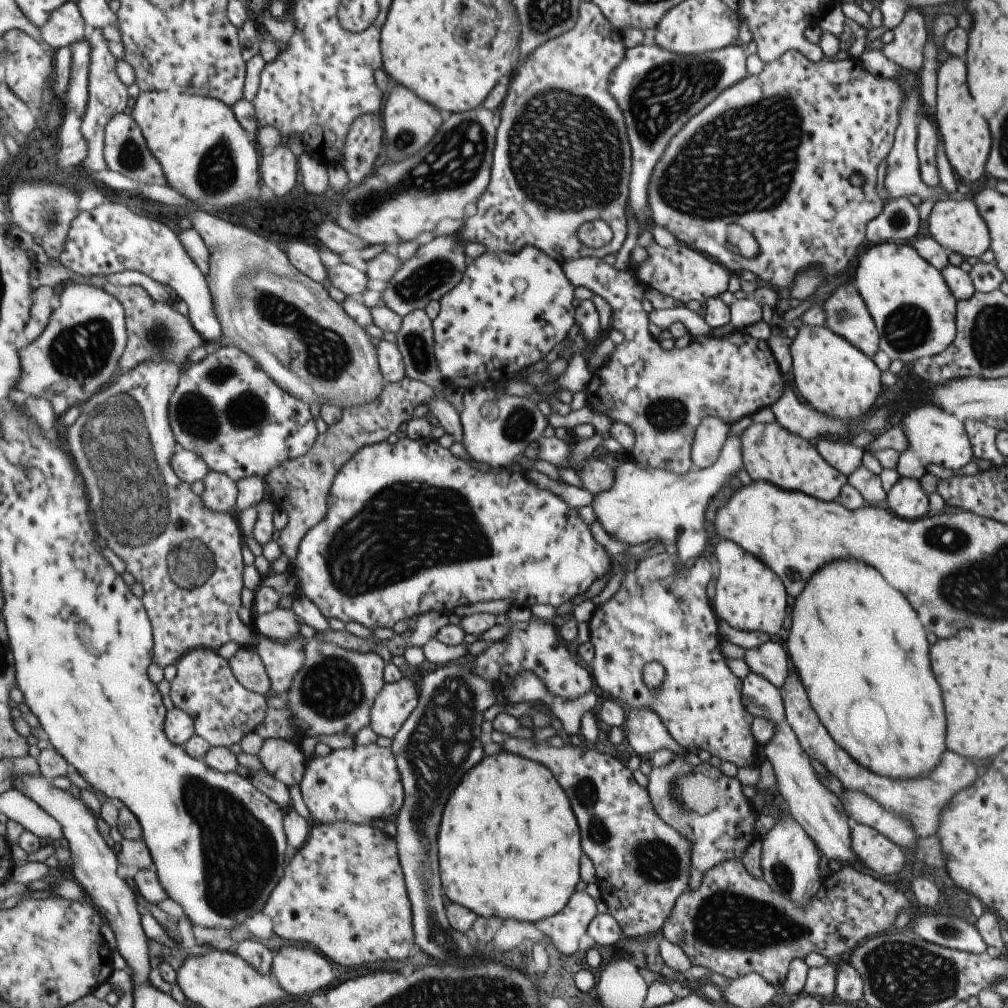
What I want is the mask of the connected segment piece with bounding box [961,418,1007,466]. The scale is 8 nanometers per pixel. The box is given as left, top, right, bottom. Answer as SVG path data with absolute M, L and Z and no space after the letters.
M963 418L961 422L963 430L967 433L974 458L989 460L992 466L999 466L1007 461L995 448L995 429L973 418Z

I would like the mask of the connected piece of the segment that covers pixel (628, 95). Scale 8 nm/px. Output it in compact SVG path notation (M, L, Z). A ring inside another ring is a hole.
M655 42L642 43L625 49L621 62L609 72L607 90L623 114L627 142L631 148L627 203L631 216L641 229L650 225L647 184L655 162L663 154L671 136L675 136L691 116L705 108L725 88L747 75L743 52L744 47L734 43L719 50L679 56L655 46Z

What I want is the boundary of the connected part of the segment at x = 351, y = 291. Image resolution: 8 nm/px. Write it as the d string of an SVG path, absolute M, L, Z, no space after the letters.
M345 263L329 266L325 268L325 272L327 274L325 286L335 286L337 290L343 292L345 297L357 296L357 294L363 294L368 290L366 285L369 280L367 280L365 272Z

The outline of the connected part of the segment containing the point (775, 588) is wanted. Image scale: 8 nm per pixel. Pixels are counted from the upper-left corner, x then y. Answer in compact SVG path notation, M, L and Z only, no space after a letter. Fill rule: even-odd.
M719 540L713 552L717 559L717 580L714 603L710 607L715 612L714 616L719 618L719 623L741 632L777 634L787 614L787 594L779 577L765 564L761 564L762 561L747 552L743 553L742 548L729 540Z

